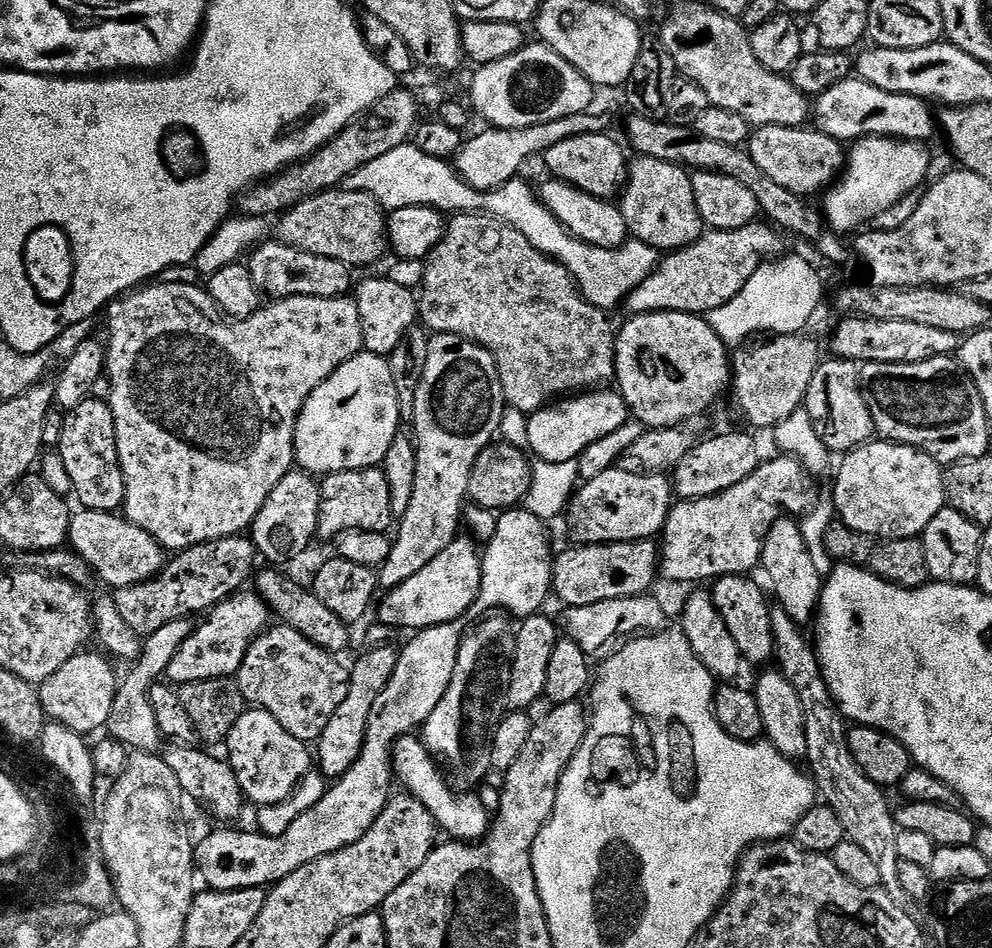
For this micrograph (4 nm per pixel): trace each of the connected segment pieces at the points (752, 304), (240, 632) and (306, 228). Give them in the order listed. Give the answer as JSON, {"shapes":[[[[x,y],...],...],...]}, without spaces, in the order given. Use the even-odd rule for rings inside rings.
{"shapes":[[[[783,256],[761,263],[759,268],[750,273],[746,286],[742,286],[742,290],[738,290],[738,294],[730,298],[730,302],[707,313],[708,324],[725,346],[743,345],[761,334],[791,336],[803,333],[804,327],[811,322],[812,315],[819,310],[820,299],[824,296],[819,274],[802,257]]],[[[241,590],[234,596],[216,605],[207,613],[208,632],[197,630],[182,642],[182,650],[174,654],[174,662],[170,662],[166,676],[173,685],[190,682],[206,682],[235,677],[242,666],[246,650],[269,627],[270,609],[259,595],[252,590]]],[[[331,190],[308,196],[297,202],[275,221],[274,236],[277,241],[298,250],[306,250],[306,254],[318,254],[322,258],[334,258],[334,262],[347,264],[353,270],[372,264],[386,252],[386,212],[368,193],[350,192],[347,190]]]]}

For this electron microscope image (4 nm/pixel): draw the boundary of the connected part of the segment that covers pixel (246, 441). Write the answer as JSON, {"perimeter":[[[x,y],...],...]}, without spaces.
{"perimeter":[[[157,282],[149,283],[141,290],[133,290],[123,298],[115,300],[106,310],[108,316],[108,340],[106,339],[106,384],[108,380],[108,393],[106,399],[110,410],[114,414],[114,430],[116,431],[116,449],[118,450],[118,458],[122,474],[124,475],[124,485],[126,486],[126,494],[124,495],[123,515],[132,524],[139,524],[142,530],[146,530],[146,534],[150,534],[150,538],[154,538],[169,553],[175,554],[183,552],[185,548],[193,548],[199,544],[205,544],[211,540],[221,540],[227,536],[239,536],[247,533],[252,527],[254,518],[258,514],[258,510],[262,510],[262,506],[266,502],[266,498],[270,498],[270,490],[274,490],[274,486],[278,486],[278,482],[282,482],[282,478],[286,478],[286,474],[293,471],[296,464],[296,423],[300,417],[302,406],[306,402],[306,398],[310,398],[310,394],[314,394],[314,390],[318,390],[318,386],[322,386],[322,382],[326,382],[326,378],[330,378],[330,374],[334,374],[334,370],[338,370],[338,366],[342,366],[342,362],[346,362],[350,358],[354,358],[360,353],[364,346],[362,338],[362,322],[358,318],[358,306],[355,299],[348,296],[339,296],[338,298],[306,298],[305,296],[291,296],[285,300],[265,303],[256,313],[245,320],[234,320],[224,315],[216,303],[210,298],[207,290],[196,285],[160,285]]]}

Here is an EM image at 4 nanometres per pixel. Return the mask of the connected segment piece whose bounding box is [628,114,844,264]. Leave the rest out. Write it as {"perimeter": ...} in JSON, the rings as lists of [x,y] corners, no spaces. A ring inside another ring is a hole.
{"perimeter":[[[632,114],[628,120],[628,140],[632,143],[633,153],[636,156],[646,158],[658,158],[658,162],[670,162],[677,164],[679,168],[687,168],[698,172],[717,172],[723,176],[734,178],[754,194],[758,202],[763,219],[769,225],[777,229],[785,228],[788,232],[793,232],[796,236],[801,236],[804,240],[816,240],[816,248],[820,251],[820,256],[824,260],[829,260],[832,264],[840,264],[844,260],[844,244],[837,233],[826,230],[826,224],[819,215],[816,216],[809,201],[805,197],[794,194],[794,190],[785,190],[783,186],[778,186],[778,182],[773,182],[771,178],[766,178],[762,170],[758,170],[750,154],[743,148],[725,146],[722,142],[714,142],[710,138],[702,138],[691,127],[677,128],[675,124],[668,123],[664,118],[653,118]]]}

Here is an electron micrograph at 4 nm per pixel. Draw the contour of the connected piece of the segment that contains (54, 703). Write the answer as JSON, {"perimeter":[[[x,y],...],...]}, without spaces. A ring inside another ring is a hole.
{"perimeter":[[[81,651],[80,655],[70,658],[70,662],[66,662],[58,674],[54,674],[38,688],[45,717],[81,734],[96,732],[99,728],[101,731],[107,725],[118,683],[118,675],[108,665],[109,659],[105,655],[98,656],[88,651]]]}

